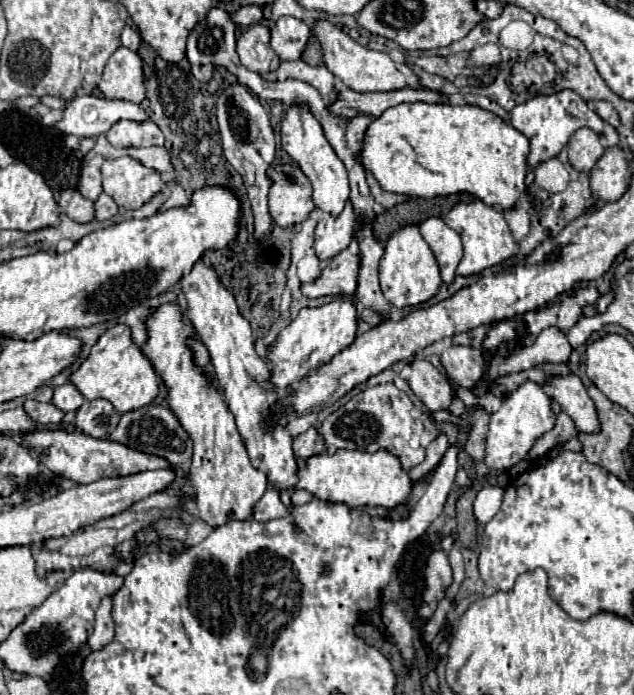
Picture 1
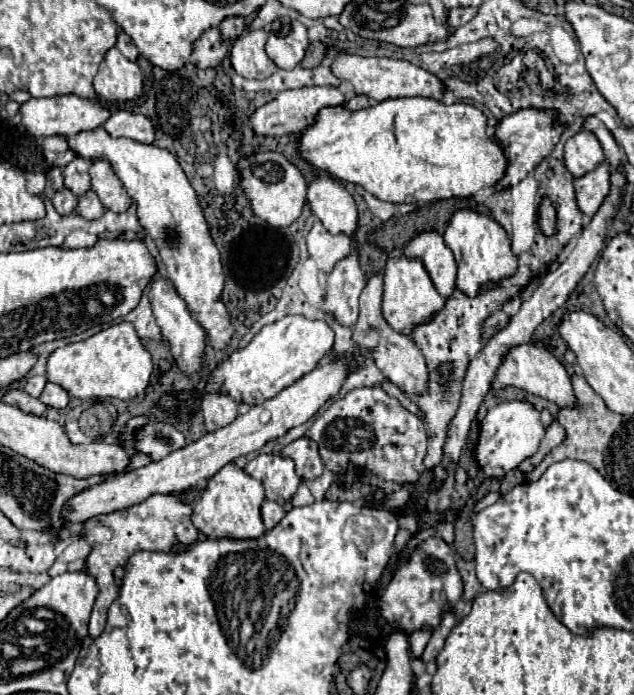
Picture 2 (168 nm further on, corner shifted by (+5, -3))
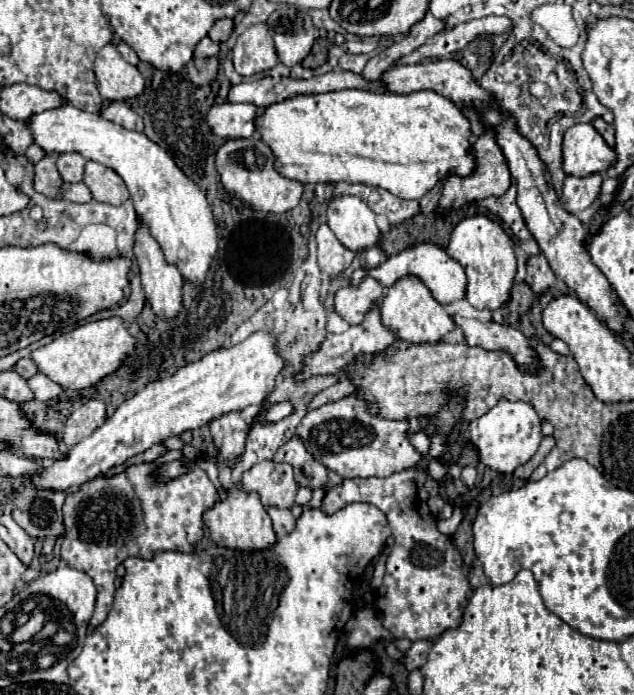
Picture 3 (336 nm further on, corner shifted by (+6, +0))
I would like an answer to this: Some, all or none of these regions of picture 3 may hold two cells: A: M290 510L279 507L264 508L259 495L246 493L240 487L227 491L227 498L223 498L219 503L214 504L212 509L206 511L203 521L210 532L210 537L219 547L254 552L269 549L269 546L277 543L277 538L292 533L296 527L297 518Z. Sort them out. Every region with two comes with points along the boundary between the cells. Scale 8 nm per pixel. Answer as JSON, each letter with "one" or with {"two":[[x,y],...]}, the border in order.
{"A":{"two":[[267,508],[267,515],[271,520],[273,531],[277,537]]}}

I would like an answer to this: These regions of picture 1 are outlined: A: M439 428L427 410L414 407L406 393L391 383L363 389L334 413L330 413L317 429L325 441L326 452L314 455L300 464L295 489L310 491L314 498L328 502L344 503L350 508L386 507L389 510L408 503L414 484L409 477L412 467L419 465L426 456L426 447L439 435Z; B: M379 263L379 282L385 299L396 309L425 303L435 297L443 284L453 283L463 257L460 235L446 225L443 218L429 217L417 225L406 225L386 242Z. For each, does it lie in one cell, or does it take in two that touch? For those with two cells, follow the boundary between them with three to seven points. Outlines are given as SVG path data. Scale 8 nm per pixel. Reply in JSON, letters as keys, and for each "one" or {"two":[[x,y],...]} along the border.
{"A":{"two":[[326,452],[333,453],[339,448],[366,452],[385,449],[391,452],[408,472]]},"B":{"two":[[419,226],[418,229],[421,237],[433,252],[443,283]]}}

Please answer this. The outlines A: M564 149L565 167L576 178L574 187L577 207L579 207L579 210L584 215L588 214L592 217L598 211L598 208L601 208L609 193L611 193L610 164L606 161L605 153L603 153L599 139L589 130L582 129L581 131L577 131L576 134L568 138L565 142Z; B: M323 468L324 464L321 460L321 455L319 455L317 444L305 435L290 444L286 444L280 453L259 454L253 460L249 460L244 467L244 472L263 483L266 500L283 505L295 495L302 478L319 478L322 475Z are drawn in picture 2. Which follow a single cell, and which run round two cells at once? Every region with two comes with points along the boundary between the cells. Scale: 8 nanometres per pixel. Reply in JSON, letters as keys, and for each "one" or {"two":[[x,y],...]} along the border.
{"A":{"two":[[605,161],[603,160],[593,169],[576,178]]},"B":{"two":[[279,453],[285,455],[293,462],[294,470],[301,478]]}}

